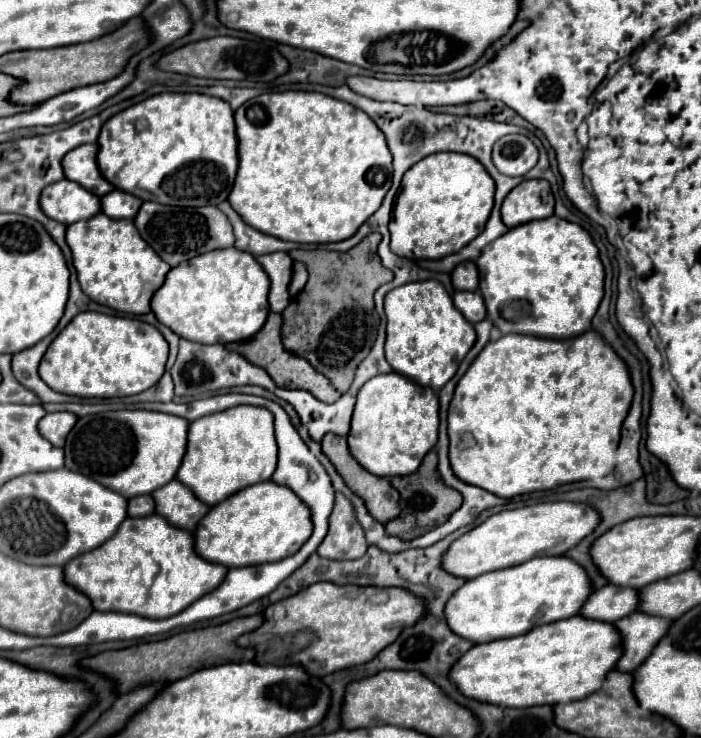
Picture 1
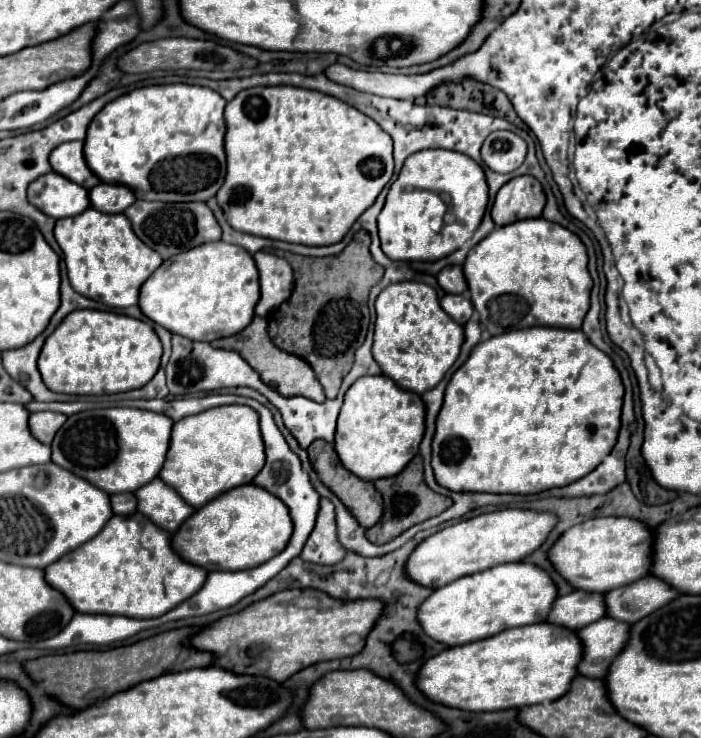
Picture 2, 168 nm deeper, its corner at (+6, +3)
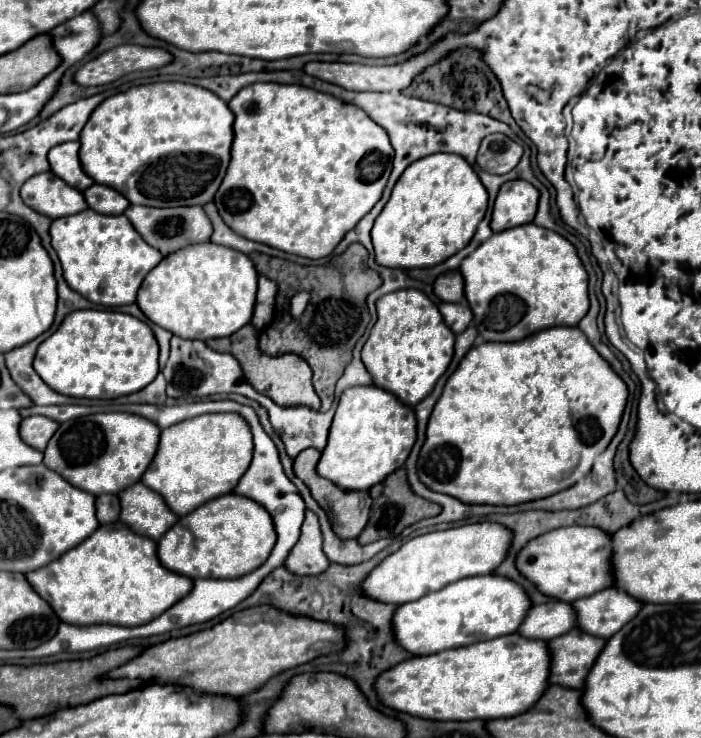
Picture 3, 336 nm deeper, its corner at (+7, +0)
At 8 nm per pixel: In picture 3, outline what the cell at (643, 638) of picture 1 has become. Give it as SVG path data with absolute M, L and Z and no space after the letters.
M572 629L568 635L560 635L548 643L552 651L552 675L550 683L558 683L572 689L584 689L586 677L602 653L606 639L592 639L582 631Z

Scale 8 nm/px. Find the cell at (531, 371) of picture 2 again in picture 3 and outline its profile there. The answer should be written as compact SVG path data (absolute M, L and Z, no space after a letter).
M578 327L542 329L542 331L536 331L534 335L528 335L522 341L512 341L512 343L482 343L478 347L472 347L466 353L466 357L460 361L458 369L450 375L450 379L444 385L442 397L438 399L438 403L430 415L430 421L428 421L426 443L418 457L418 475L432 491L452 495L452 497L460 499L462 503L514 505L514 503L548 497L552 493L558 493L562 489L576 485L584 475L588 475L588 471L594 465L594 459L608 447L608 443L616 435L624 407L626 407L626 399L628 399L626 383L620 379L620 375L616 375L616 371L608 365L608 361L598 355L598 351L590 345L586 335Z

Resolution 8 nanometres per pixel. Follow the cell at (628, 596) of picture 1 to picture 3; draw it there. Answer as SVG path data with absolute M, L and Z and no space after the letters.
M552 599L544 605L534 605L528 611L528 619L520 625L518 633L532 639L554 639L556 635L564 635L576 627L576 611L572 611L570 603Z

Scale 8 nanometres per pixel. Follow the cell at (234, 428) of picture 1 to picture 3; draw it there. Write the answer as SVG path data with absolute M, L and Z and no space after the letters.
M208 413L172 427L160 435L160 445L154 461L142 475L142 483L164 495L168 507L180 517L210 499L232 493L238 479L252 463L252 431L248 423L236 413Z

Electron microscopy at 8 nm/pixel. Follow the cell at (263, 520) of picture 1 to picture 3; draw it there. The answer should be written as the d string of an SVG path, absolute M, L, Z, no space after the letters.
M228 493L216 497L196 511L178 519L178 523L158 541L160 563L180 575L190 579L198 577L242 577L258 569L272 547L276 545L276 529L268 511L238 493Z

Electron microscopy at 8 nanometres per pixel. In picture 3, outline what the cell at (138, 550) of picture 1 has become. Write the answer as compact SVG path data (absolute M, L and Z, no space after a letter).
M120 521L100 525L84 543L64 553L48 567L28 573L26 579L64 623L112 623L124 627L136 627L156 619L156 615L162 615L172 603L184 599L194 583L162 567L156 555L156 543L144 539L144 535L132 533L132 529L124 527Z

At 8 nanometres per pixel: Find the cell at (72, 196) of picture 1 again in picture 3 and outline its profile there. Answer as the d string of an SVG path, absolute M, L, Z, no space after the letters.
M52 171L30 177L22 185L20 195L28 207L50 219L74 215L88 209L84 195L74 187L68 187L68 183L64 183Z

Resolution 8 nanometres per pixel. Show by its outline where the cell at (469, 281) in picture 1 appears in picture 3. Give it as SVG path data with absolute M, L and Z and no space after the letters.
M458 269L442 273L434 281L434 293L438 299L448 303L458 303L464 299L464 281Z

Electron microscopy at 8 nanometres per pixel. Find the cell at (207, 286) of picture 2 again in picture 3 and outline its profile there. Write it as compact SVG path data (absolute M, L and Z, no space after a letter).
M216 243L188 245L162 259L138 291L138 307L156 325L184 339L228 337L250 323L258 273L248 255Z

